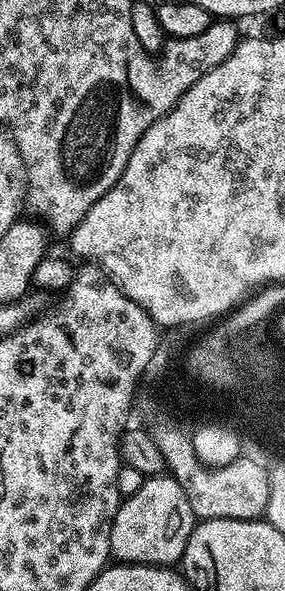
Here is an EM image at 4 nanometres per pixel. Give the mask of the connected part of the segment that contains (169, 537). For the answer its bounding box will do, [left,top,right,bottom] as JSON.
[111,474,197,566]

